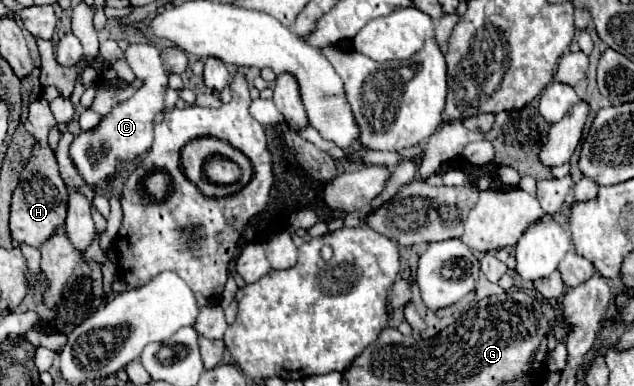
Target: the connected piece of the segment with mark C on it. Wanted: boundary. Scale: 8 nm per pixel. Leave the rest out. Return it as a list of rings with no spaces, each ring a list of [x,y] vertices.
[[[130,44],[126,50],[126,60],[144,84],[136,90],[136,94],[124,104],[116,106],[108,116],[102,118],[98,128],[90,132],[82,132],[74,138],[70,146],[70,158],[78,170],[78,174],[86,180],[86,184],[94,184],[98,188],[106,188],[108,176],[114,176],[118,162],[140,158],[152,146],[152,128],[154,116],[164,110],[164,96],[168,90],[168,72],[162,66],[160,50],[152,44]]]

